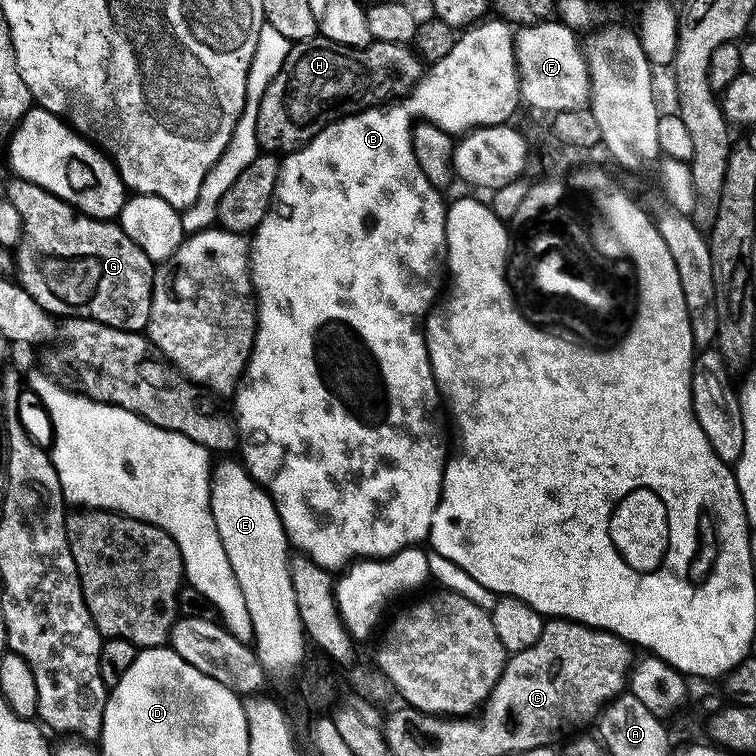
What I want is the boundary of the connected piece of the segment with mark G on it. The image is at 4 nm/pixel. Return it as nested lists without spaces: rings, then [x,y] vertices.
[[[15,178],[9,181],[6,199],[18,210],[24,227],[24,238],[14,252],[14,264],[24,264],[24,268],[14,268],[14,272],[26,294],[53,317],[97,320],[118,330],[143,333],[150,322],[157,265],[144,253],[142,246],[133,242],[119,223],[88,216],[50,194],[50,190],[34,186],[34,182]]]

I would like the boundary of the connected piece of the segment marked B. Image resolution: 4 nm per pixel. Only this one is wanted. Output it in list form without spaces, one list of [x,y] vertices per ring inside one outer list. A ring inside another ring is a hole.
[[[485,18],[479,24],[463,29],[454,42],[454,50],[450,50],[450,54],[446,54],[446,58],[442,58],[437,64],[431,65],[415,88],[399,102],[373,106],[353,112],[350,116],[341,116],[327,124],[309,144],[304,144],[283,157],[272,209],[250,236],[252,284],[257,303],[256,341],[244,370],[244,379],[234,393],[234,419],[239,463],[270,494],[278,510],[278,518],[282,518],[289,545],[297,553],[318,562],[318,566],[329,570],[343,570],[361,558],[383,560],[386,556],[401,552],[403,548],[420,546],[428,540],[428,532],[434,522],[434,510],[438,506],[440,491],[444,485],[446,451],[444,452],[444,424],[440,421],[442,397],[432,373],[428,343],[424,341],[424,321],[441,295],[440,279],[445,279],[446,276],[448,214],[446,200],[440,197],[443,196],[441,189],[425,180],[422,170],[416,164],[412,149],[412,129],[417,122],[427,122],[450,134],[467,134],[473,128],[508,124],[516,107],[521,107],[521,104],[520,72],[516,68],[513,25],[501,18]]]

